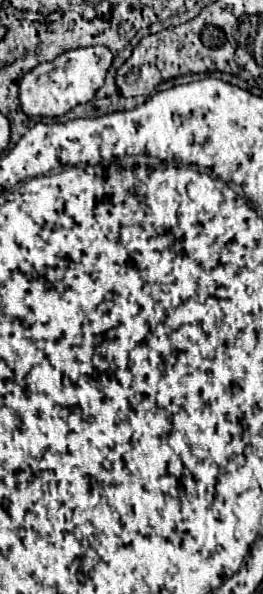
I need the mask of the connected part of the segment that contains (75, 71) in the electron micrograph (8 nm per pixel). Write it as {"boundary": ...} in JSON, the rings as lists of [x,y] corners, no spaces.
{"boundary":[[[106,46],[68,50],[52,62],[38,64],[20,80],[20,106],[28,116],[66,114],[74,106],[90,102],[94,98],[94,90],[104,84],[110,66],[112,66],[112,52]]]}

